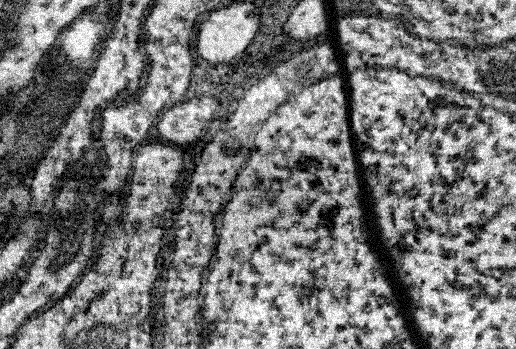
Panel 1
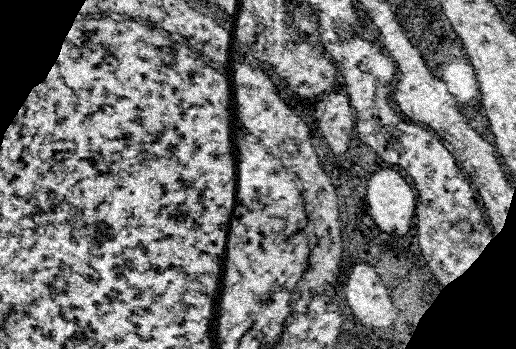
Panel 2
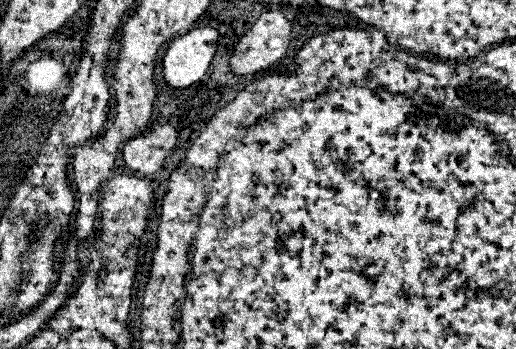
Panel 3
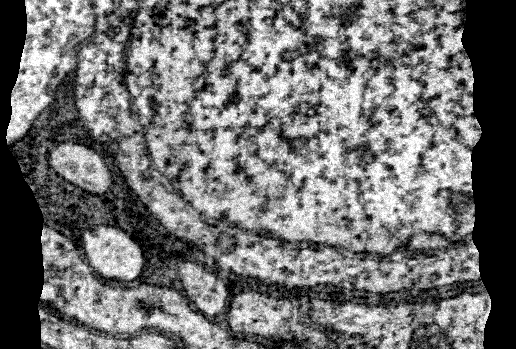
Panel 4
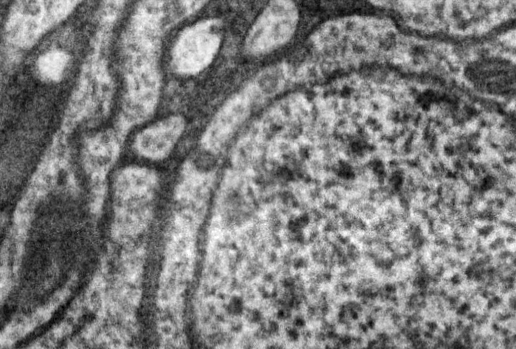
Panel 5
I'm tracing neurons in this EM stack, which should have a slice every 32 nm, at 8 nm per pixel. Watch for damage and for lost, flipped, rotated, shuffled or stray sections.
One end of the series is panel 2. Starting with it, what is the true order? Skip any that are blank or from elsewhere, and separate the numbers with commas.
2, 4, 1, 5, 3

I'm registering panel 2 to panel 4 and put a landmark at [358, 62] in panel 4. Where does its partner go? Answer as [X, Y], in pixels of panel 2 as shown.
[94, 224]

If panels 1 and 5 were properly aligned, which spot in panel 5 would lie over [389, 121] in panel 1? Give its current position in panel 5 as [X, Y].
[383, 119]

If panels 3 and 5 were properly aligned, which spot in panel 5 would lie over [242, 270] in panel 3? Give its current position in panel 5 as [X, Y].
[255, 256]

